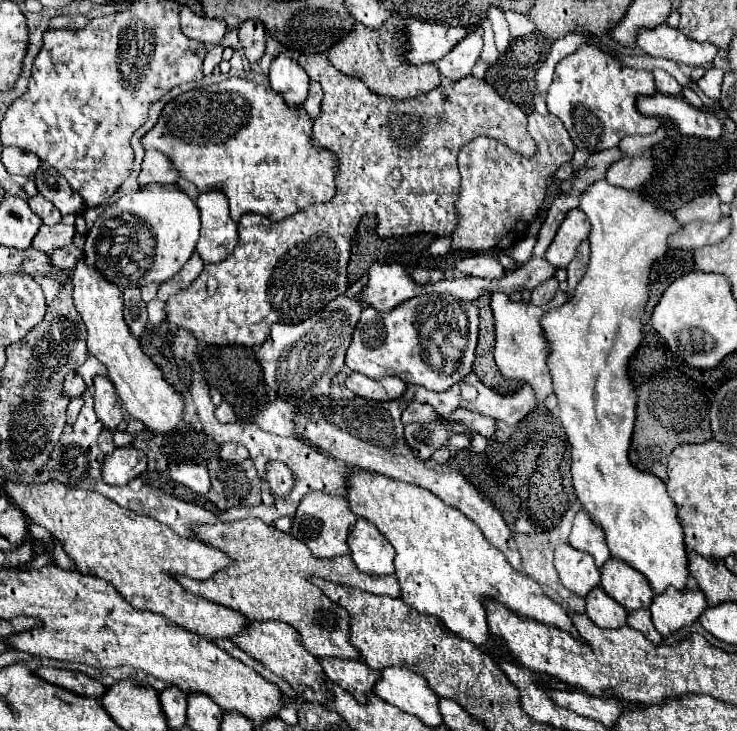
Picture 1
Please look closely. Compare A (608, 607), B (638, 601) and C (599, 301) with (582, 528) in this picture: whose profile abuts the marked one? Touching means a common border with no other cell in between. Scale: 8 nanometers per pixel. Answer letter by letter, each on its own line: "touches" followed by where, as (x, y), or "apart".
A: apart
B: touches (605, 562)
C: touches (598, 526)

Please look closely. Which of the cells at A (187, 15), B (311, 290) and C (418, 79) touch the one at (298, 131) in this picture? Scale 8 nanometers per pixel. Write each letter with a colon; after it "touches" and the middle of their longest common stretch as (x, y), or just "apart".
A: apart
B: touches (311, 204)
C: apart

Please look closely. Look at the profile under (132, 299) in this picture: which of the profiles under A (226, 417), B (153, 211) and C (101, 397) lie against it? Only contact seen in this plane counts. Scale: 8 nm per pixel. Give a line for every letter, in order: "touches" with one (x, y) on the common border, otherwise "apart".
A: apart
B: touches (130, 286)
C: apart

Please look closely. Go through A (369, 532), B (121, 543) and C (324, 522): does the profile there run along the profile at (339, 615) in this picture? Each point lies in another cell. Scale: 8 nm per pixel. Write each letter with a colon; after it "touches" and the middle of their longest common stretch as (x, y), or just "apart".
A: touches (366, 571)
B: touches (207, 578)
C: touches (311, 550)

